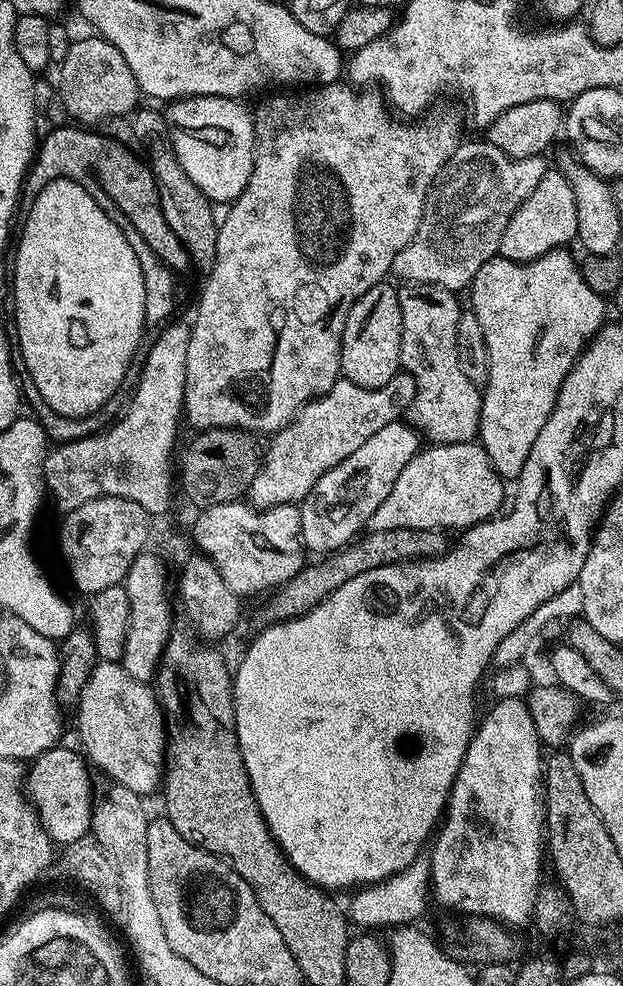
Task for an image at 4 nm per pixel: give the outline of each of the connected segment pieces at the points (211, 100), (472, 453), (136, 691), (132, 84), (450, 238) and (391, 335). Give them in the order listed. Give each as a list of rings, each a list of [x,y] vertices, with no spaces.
[[[185,96],[167,105],[172,152],[190,182],[217,205],[237,200],[254,170],[256,121],[253,113],[240,104],[243,103],[231,96]]]
[[[479,443],[424,446],[402,466],[402,474],[398,474],[390,494],[382,498],[382,506],[370,514],[367,527],[373,532],[395,528],[463,530],[493,519],[505,507],[504,488],[505,481],[500,479]]]
[[[100,660],[88,675],[88,681],[82,686],[80,698],[74,704],[76,709],[76,728],[80,731],[83,751],[98,764],[112,782],[132,790],[140,797],[147,797],[161,787],[166,763],[166,717],[160,706],[160,697],[151,683],[143,684],[130,674],[126,674],[123,663],[114,660]]]
[[[99,34],[84,36],[81,40],[73,39],[66,53],[64,61],[58,64],[60,70],[60,100],[64,108],[73,116],[73,121],[93,120],[99,122],[112,115],[128,116],[141,103],[142,93],[130,66],[126,66],[126,58],[109,40]]]
[[[480,138],[480,140],[465,139],[454,150],[452,157],[441,166],[440,173],[434,178],[434,182],[428,188],[428,193],[424,199],[424,209],[422,210],[422,222],[418,226],[418,234],[414,234],[412,241],[406,245],[401,252],[396,255],[392,263],[392,272],[395,275],[401,276],[401,281],[411,282],[413,284],[437,284],[443,288],[450,288],[453,290],[467,289],[471,285],[474,274],[478,274],[478,270],[482,268],[484,263],[497,255],[500,251],[500,243],[502,242],[502,230],[506,230],[506,222],[510,222],[510,218],[514,214],[514,210],[520,207],[520,203],[532,193],[534,186],[538,184],[550,170],[549,165],[544,165],[546,162],[544,156],[531,156],[530,158],[512,158],[505,154],[502,150],[498,150],[498,146],[488,143],[487,139]]]
[[[381,282],[370,286],[350,310],[342,334],[340,370],[343,379],[363,388],[381,388],[394,378],[400,367],[402,306],[397,285]]]

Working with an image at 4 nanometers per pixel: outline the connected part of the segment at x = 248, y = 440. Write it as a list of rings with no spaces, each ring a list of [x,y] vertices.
[[[205,428],[195,435],[184,457],[178,460],[179,487],[181,484],[185,494],[199,506],[239,501],[260,469],[262,448],[256,445],[257,437],[239,428]]]

